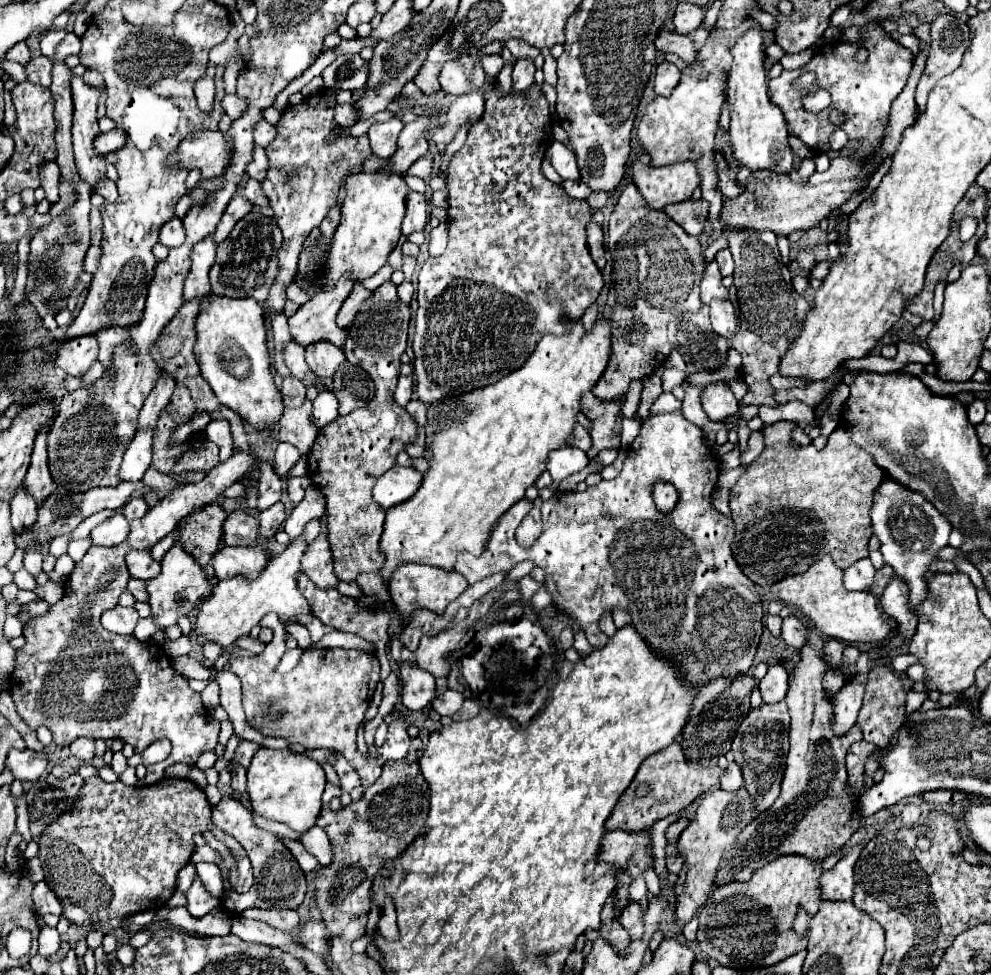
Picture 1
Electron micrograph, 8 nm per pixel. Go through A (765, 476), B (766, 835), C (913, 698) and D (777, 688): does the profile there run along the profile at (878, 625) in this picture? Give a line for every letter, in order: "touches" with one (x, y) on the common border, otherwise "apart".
A: touches (809, 565)
B: touches (818, 630)
C: apart
D: apart

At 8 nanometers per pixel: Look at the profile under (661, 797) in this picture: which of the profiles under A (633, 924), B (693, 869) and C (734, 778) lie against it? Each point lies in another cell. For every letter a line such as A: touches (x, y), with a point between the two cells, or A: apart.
A: apart
B: touches (706, 793)
C: touches (720, 778)

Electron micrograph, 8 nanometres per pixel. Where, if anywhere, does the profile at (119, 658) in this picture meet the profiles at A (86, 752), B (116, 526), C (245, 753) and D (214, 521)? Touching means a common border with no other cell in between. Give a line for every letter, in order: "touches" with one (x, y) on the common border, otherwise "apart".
A: touches (80, 737)
B: touches (118, 543)
C: apart
D: touches (192, 512)

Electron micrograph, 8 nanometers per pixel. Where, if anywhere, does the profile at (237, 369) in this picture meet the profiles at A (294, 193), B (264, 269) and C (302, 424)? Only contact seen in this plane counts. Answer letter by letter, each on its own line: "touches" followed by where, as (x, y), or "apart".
A: touches (263, 317)
B: touches (237, 297)
C: touches (281, 415)

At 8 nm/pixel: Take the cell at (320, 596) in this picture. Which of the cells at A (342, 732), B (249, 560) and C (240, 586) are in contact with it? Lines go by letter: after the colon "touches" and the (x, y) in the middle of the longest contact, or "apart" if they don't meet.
A: touches (379, 664)
B: apart
C: touches (302, 593)

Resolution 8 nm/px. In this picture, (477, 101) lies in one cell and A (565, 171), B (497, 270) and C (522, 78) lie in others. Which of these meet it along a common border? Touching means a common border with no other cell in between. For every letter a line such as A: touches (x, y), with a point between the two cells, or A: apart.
A: apart
B: touches (483, 107)
C: apart

